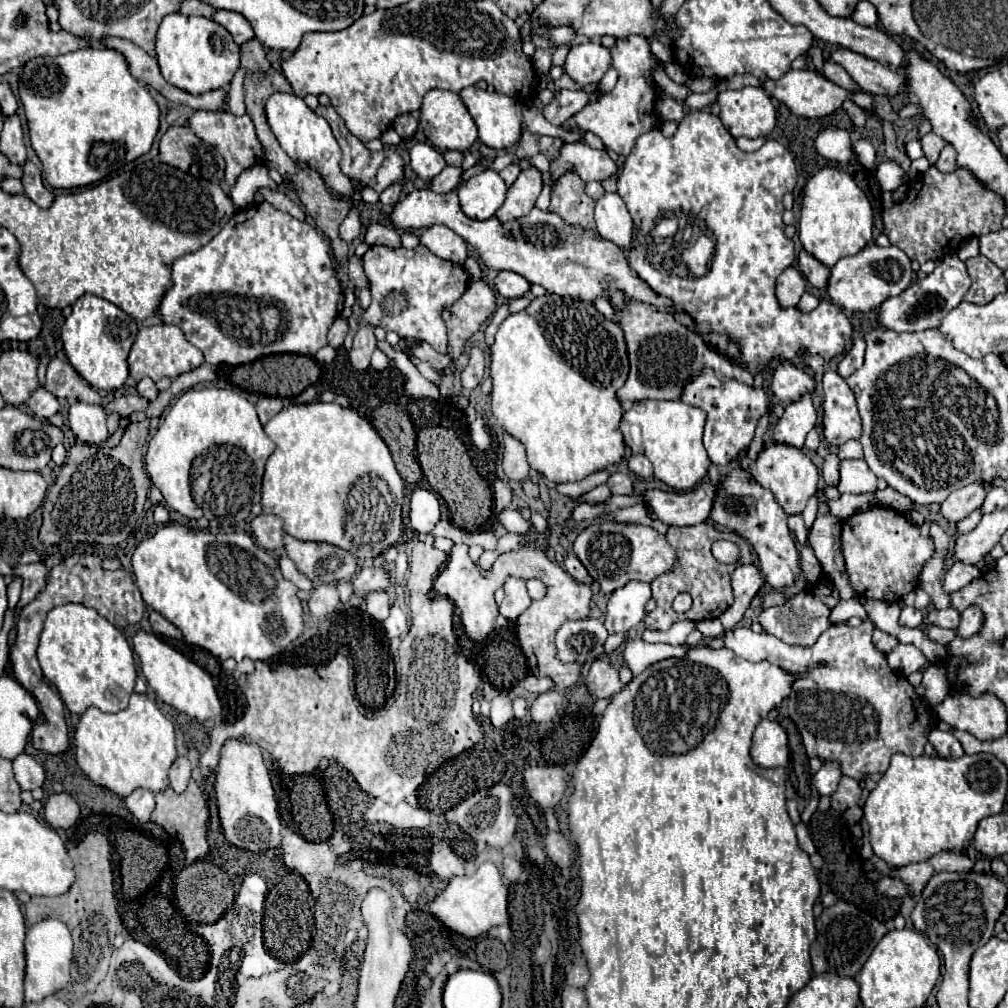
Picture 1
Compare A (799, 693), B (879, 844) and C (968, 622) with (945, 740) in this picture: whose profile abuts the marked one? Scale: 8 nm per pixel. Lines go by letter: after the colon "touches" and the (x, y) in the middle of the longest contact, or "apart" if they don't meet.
A: touches (929, 733)
B: touches (950, 756)
C: apart

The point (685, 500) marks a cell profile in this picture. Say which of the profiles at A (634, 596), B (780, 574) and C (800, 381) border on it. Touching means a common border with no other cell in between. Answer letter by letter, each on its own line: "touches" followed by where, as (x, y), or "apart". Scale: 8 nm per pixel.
A: apart
B: touches (713, 501)
C: apart

